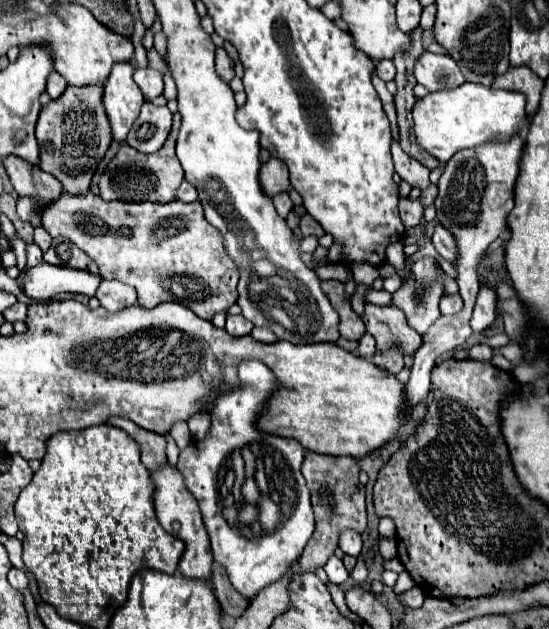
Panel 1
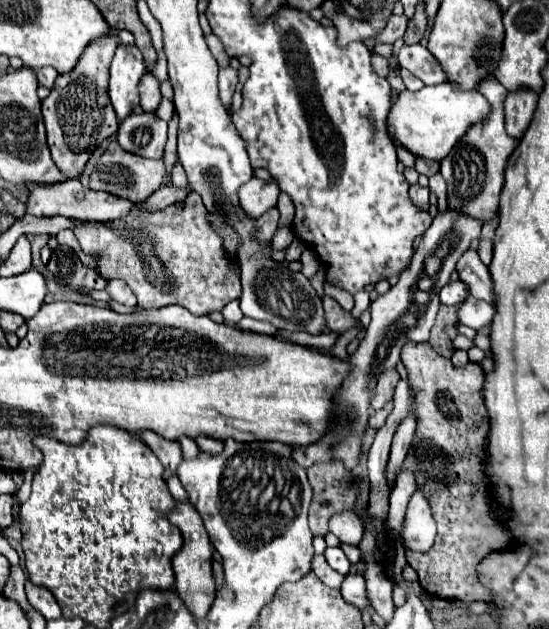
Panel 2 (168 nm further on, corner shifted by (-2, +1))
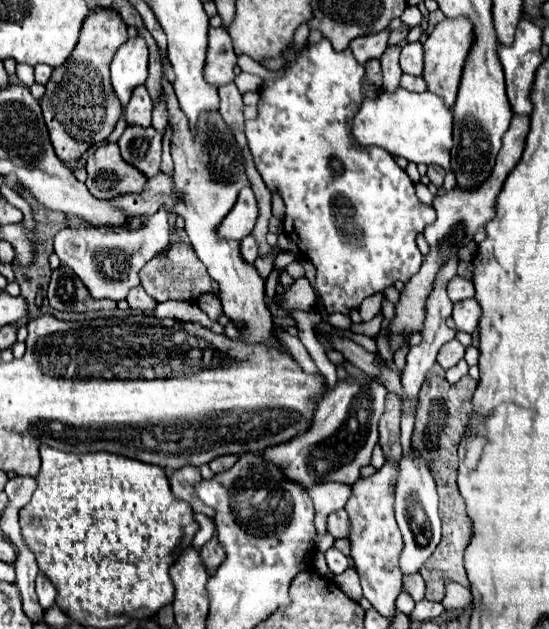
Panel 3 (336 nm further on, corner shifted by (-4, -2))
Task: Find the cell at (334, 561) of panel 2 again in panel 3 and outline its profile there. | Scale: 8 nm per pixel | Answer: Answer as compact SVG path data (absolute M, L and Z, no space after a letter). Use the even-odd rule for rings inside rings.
M329 548L325 552L325 560L327 560L327 566L329 566L329 570L333 574L341 574L341 572L345 572L349 568L349 560L337 548Z

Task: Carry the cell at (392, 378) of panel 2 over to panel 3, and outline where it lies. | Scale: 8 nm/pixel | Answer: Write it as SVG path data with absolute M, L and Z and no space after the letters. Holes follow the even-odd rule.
M387 394L385 402L385 414L379 422L379 446L385 454L387 462L399 462L401 460L401 442L399 442L399 404L401 400L395 394Z

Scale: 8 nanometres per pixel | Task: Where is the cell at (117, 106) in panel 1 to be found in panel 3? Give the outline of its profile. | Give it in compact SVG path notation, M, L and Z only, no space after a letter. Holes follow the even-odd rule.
M141 36L129 38L117 50L111 64L111 82L123 106L129 102L131 92L147 80L147 58L149 50Z

